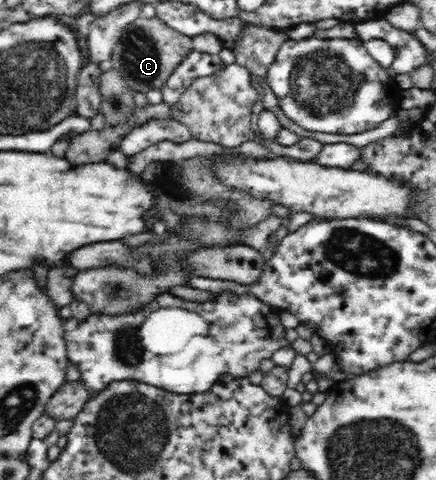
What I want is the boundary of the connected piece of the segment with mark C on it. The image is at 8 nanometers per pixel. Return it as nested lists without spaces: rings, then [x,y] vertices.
[[[141,16],[126,26],[124,35],[114,46],[110,67],[124,79],[133,92],[146,94],[150,90],[160,90],[172,72],[193,51],[195,49],[192,39],[172,30],[162,20]]]

